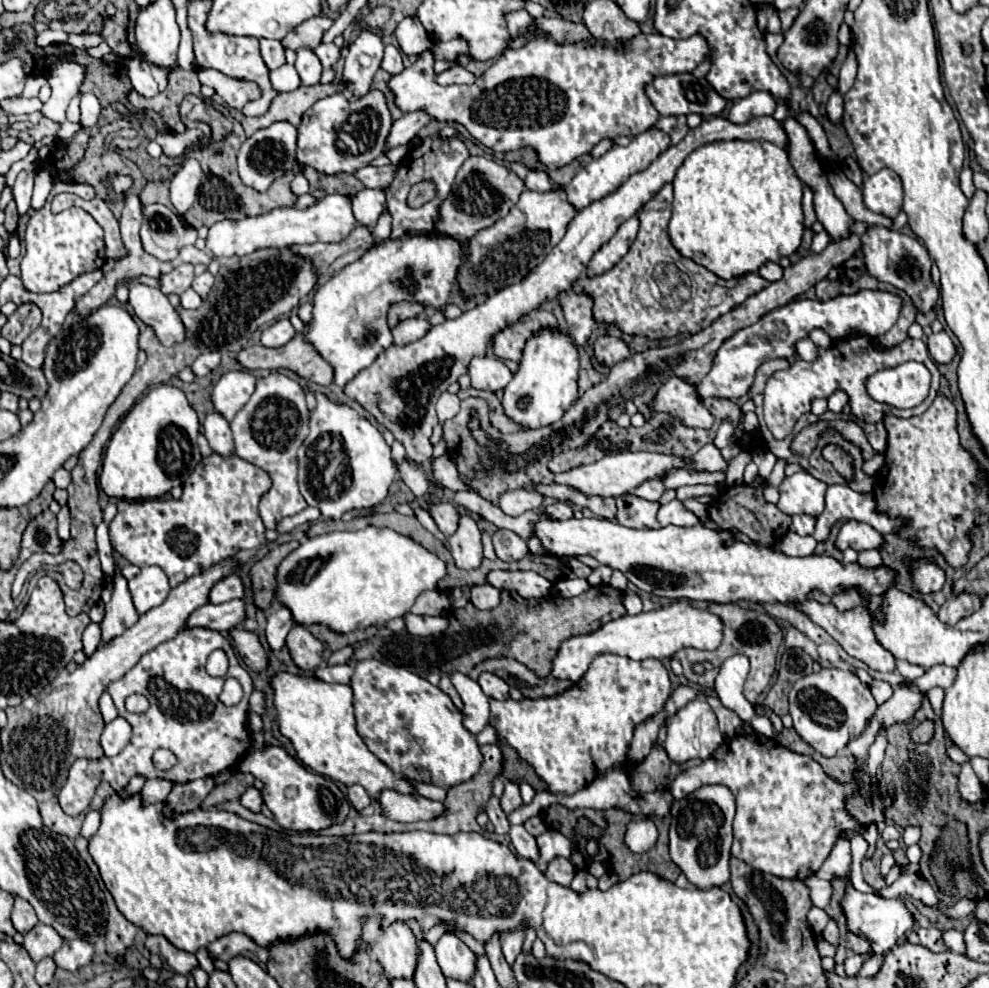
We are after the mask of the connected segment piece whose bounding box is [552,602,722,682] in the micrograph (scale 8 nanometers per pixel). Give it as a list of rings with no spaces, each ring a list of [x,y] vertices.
[[[672,602],[666,608],[658,608],[652,612],[640,612],[636,616],[622,616],[618,620],[612,620],[594,634],[582,634],[568,638],[558,648],[558,654],[552,662],[552,676],[560,680],[572,680],[578,682],[592,660],[598,654],[618,654],[628,656],[632,660],[646,660],[646,658],[670,658],[682,648],[698,648],[698,650],[716,650],[722,640],[722,622],[718,616],[714,616],[708,610],[694,608],[688,602]]]

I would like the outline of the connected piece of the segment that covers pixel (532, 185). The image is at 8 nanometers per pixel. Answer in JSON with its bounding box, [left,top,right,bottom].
[526,170,552,192]

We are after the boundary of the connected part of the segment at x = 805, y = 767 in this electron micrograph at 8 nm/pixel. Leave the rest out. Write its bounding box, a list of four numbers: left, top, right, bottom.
[670,734,862,880]

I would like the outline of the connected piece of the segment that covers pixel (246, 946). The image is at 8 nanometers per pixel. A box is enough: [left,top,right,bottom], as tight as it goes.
[208,932,268,964]

